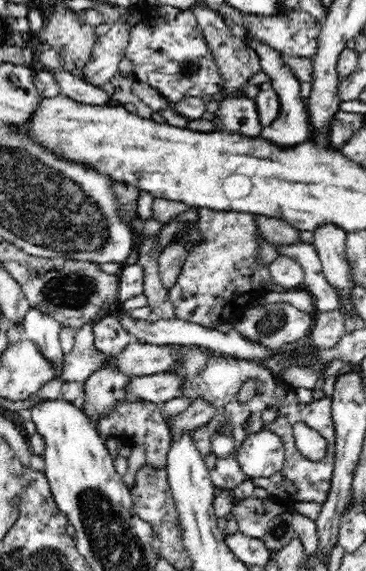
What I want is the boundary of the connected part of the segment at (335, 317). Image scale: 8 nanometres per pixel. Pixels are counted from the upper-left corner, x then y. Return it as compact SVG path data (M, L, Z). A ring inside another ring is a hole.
M340 309L316 312L313 317L314 325L309 334L312 346L333 348L346 335L345 319Z

